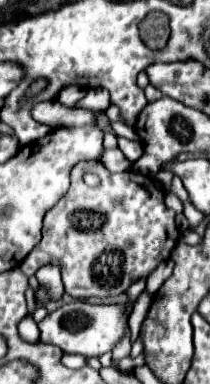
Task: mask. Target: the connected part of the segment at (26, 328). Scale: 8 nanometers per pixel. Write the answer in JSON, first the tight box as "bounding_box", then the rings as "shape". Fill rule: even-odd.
{"bounding_box":[18,315,38,341],"shape":[[[28,315],[18,323],[18,333],[26,341],[38,341],[38,327],[36,327],[34,319]]]}

